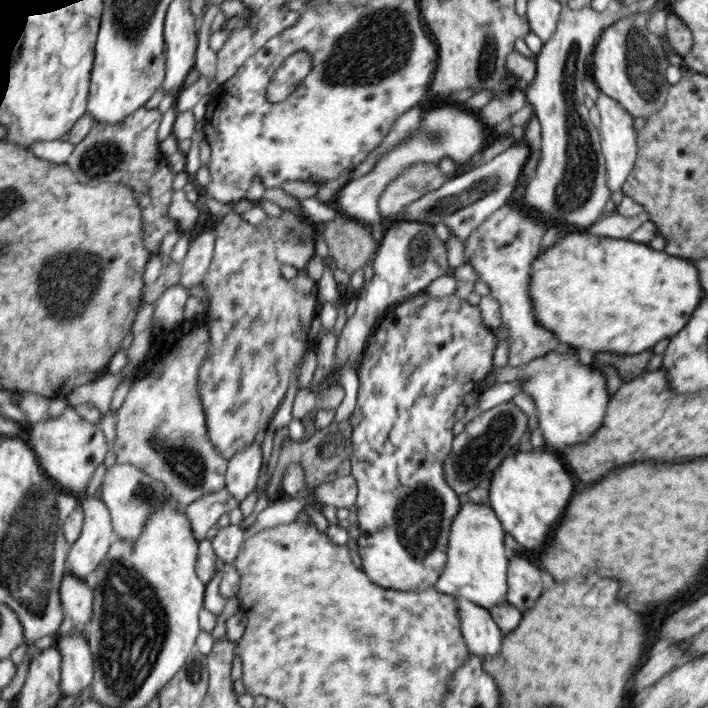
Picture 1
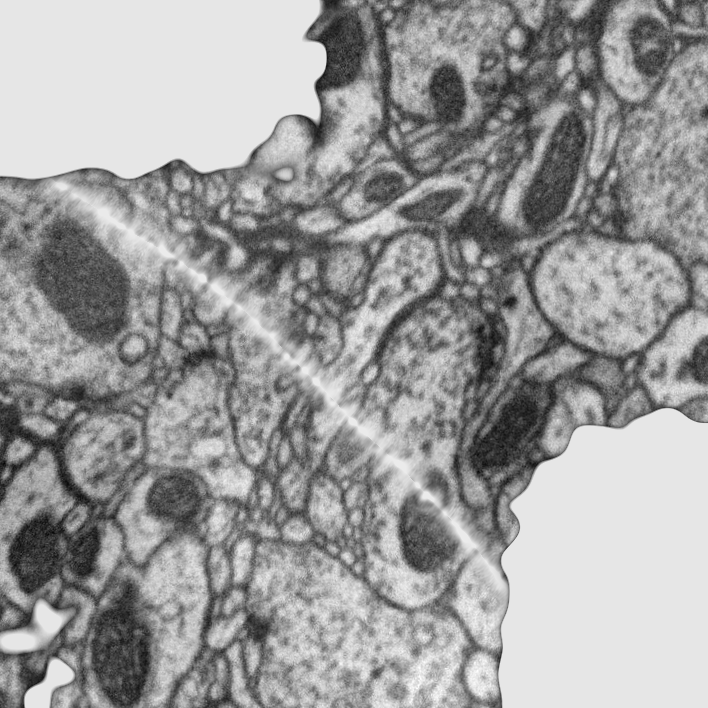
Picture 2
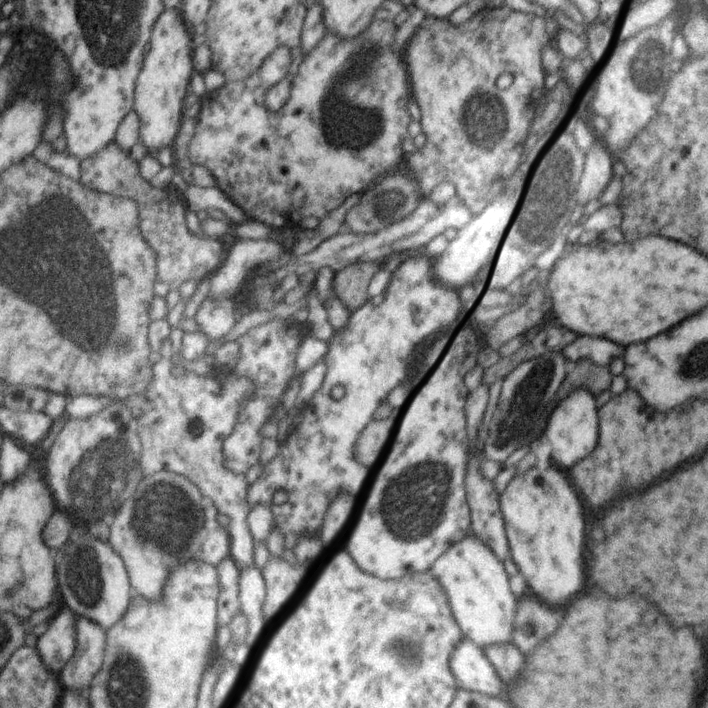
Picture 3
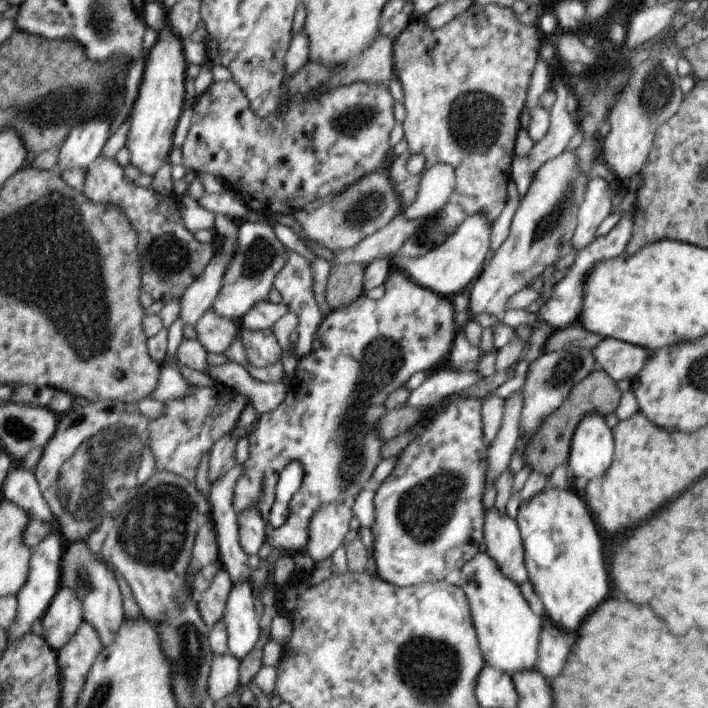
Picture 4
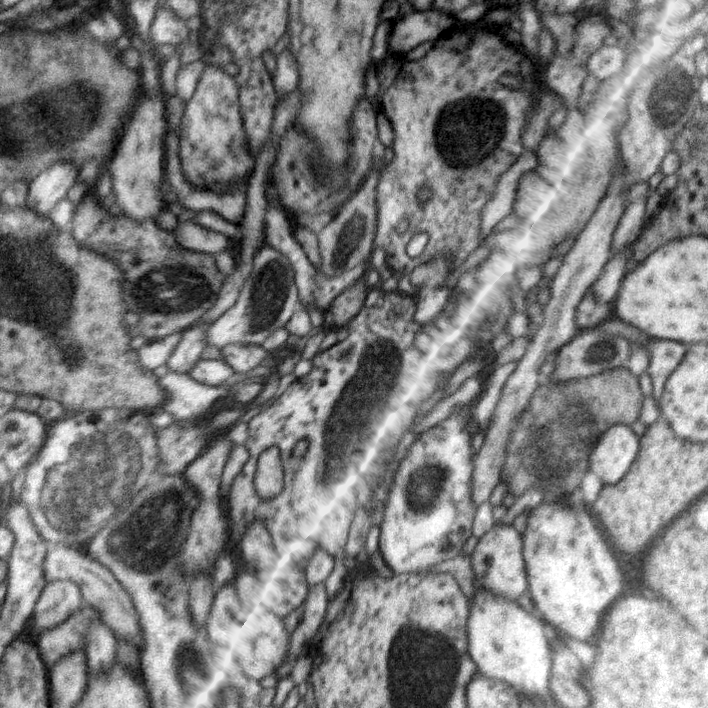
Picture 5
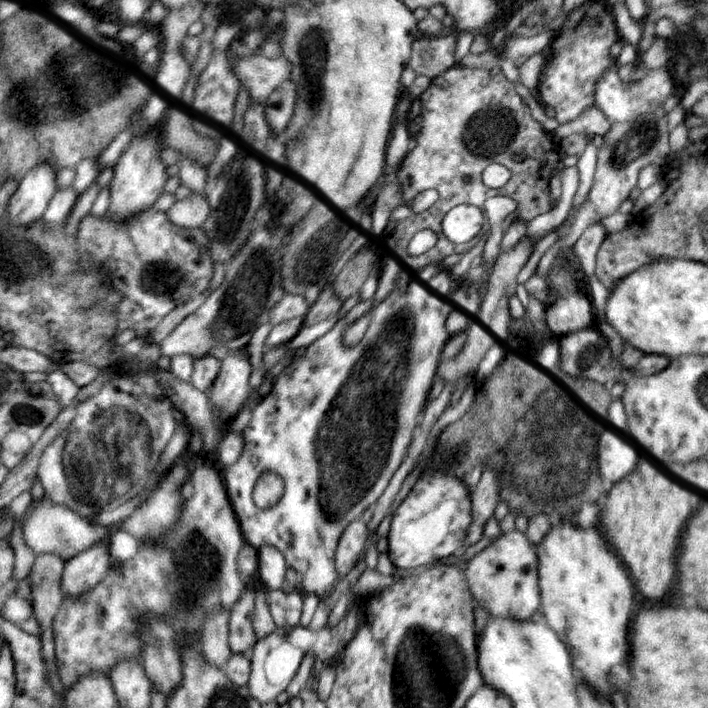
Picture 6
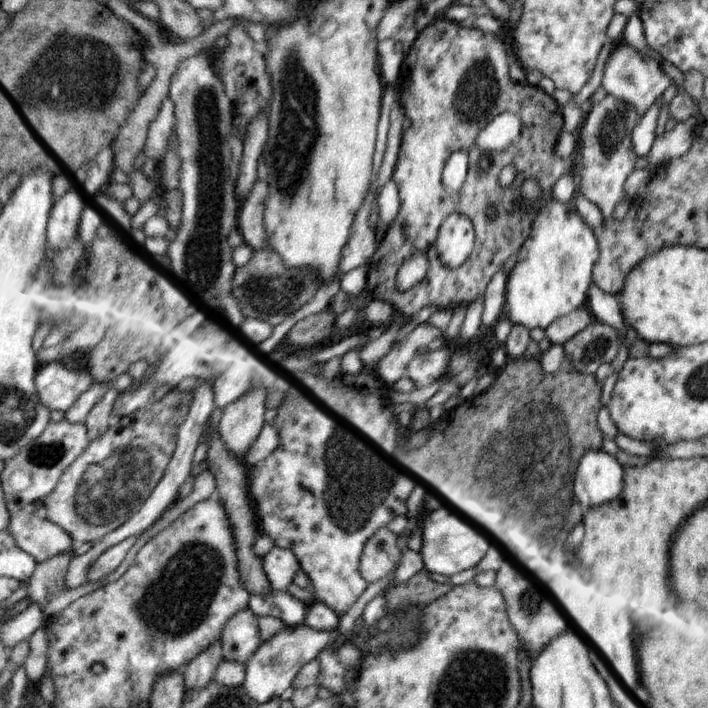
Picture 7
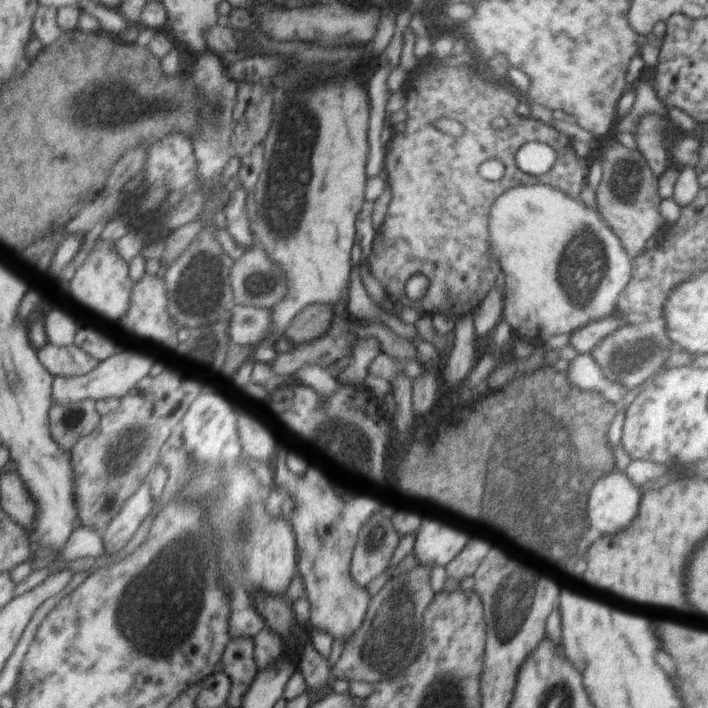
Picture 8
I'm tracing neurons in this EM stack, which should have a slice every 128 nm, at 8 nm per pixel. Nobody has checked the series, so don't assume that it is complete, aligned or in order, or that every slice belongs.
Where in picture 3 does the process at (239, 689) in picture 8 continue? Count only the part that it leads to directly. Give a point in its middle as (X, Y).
(229, 608)

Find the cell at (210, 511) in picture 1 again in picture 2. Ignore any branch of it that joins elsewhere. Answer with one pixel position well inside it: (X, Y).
(221, 521)

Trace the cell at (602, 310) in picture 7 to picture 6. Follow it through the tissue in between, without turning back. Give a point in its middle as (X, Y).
(587, 249)

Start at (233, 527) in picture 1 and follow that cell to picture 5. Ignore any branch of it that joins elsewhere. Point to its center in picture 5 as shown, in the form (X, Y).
(263, 642)

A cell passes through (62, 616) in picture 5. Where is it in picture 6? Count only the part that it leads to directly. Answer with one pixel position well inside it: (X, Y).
(85, 574)

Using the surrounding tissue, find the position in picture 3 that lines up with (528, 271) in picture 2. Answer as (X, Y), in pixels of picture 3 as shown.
(527, 277)

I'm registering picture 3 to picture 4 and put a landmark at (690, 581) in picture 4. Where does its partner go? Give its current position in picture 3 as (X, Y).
(686, 578)

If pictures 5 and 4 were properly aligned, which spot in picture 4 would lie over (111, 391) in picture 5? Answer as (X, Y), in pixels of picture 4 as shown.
(120, 381)

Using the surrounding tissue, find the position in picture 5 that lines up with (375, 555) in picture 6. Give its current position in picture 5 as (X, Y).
(373, 549)

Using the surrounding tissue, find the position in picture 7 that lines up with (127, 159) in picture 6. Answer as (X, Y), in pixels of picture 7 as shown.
(111, 172)

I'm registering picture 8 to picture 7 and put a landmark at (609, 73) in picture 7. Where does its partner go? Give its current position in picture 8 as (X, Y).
(623, 113)

